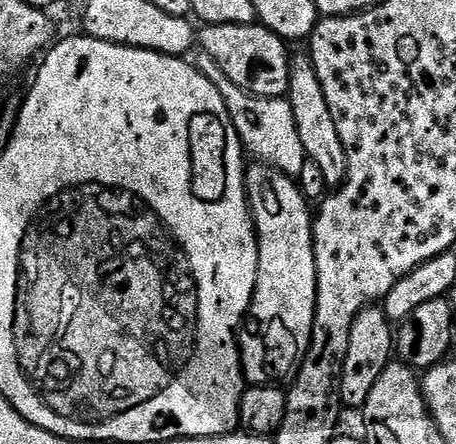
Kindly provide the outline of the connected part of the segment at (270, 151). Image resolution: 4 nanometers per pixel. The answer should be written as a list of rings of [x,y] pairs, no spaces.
[[[203,53],[197,54],[194,65],[209,79],[222,93],[222,101],[226,101],[226,109],[236,126],[236,132],[240,135],[240,142],[244,144],[244,150],[249,156],[255,157],[261,163],[267,163],[269,167],[276,167],[286,175],[298,177],[302,173],[302,165],[305,161],[302,149],[302,137],[298,137],[298,125],[294,121],[294,109],[288,104],[287,98],[263,99],[244,91],[222,69],[218,69],[218,61],[214,57]]]

